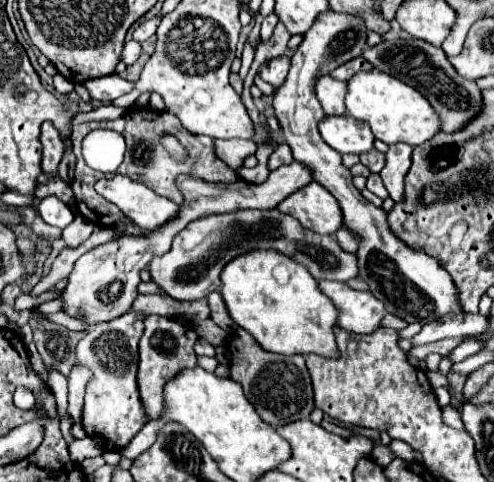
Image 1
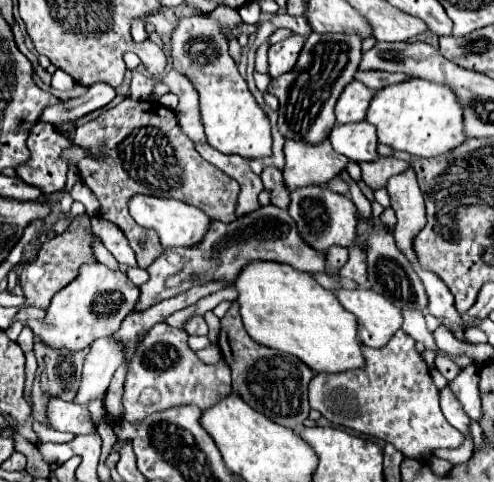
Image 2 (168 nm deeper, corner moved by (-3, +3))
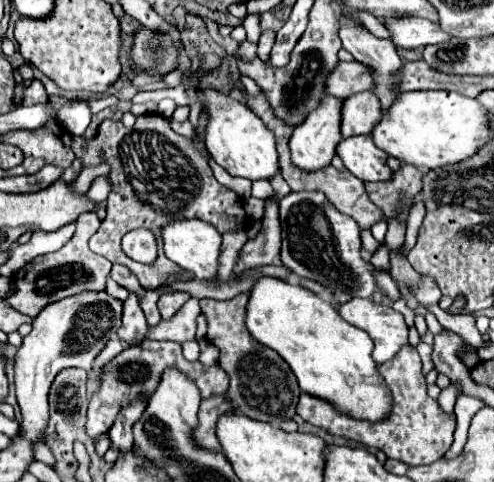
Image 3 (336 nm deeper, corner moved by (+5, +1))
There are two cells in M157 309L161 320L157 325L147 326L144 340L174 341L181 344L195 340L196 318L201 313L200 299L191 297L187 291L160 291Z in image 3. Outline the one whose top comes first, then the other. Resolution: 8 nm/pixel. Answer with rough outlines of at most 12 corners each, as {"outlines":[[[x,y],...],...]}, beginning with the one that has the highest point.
{"outlines":[[[160,291],[161,318],[173,317],[190,298],[187,291]],[[200,299],[147,326],[144,340],[193,341]]]}

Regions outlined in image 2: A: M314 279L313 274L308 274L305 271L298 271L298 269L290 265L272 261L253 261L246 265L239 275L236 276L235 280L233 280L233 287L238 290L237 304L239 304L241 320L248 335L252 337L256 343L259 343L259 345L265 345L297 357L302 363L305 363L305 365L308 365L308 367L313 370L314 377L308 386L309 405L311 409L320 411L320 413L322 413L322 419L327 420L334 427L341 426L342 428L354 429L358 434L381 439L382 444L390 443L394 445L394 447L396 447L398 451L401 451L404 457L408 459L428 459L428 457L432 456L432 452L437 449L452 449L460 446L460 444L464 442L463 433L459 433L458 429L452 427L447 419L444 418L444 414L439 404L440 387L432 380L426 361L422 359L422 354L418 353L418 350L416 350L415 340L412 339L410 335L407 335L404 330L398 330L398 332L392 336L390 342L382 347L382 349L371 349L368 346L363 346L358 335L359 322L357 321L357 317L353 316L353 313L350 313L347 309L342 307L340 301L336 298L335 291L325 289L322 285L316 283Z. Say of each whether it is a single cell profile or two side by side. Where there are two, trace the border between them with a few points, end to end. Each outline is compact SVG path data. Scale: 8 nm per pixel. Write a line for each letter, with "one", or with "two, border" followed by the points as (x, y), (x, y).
A: two, border (363, 346), (361, 351), (364, 357), (364, 365), (362, 367), (338, 373), (314, 374)

